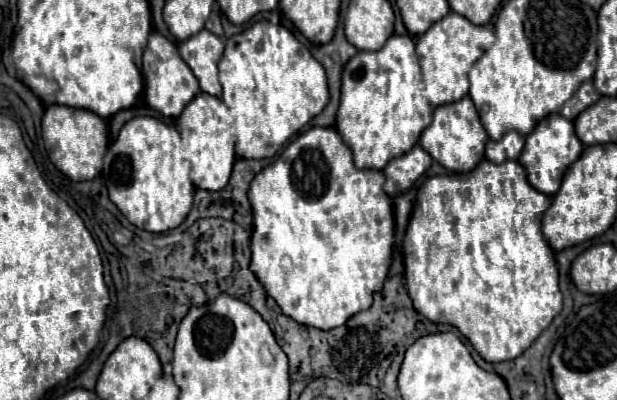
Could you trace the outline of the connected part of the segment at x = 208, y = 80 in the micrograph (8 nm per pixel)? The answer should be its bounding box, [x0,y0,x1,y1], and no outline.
[178,29,224,97]

